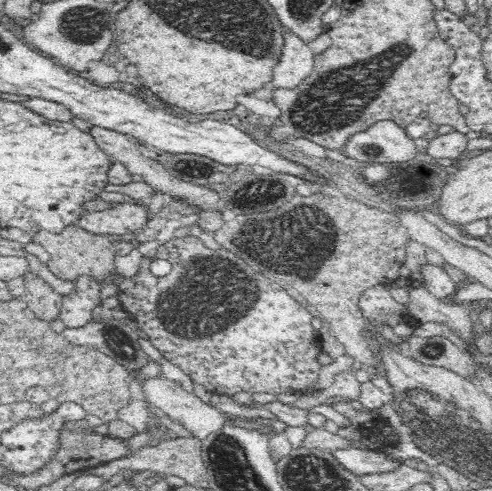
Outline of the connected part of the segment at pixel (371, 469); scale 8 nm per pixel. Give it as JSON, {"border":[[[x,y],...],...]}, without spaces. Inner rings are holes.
{"border":[[[353,449],[335,450],[333,457],[356,475],[368,475],[368,473],[388,473],[396,471],[400,463],[390,457],[386,457],[381,450]]]}

